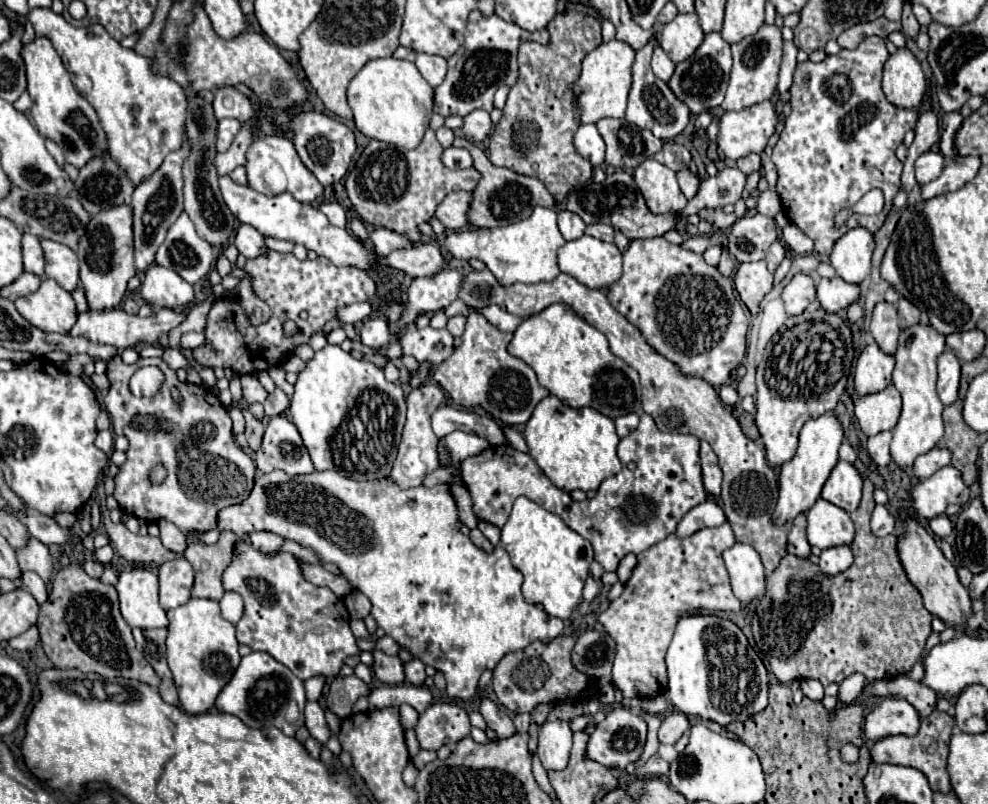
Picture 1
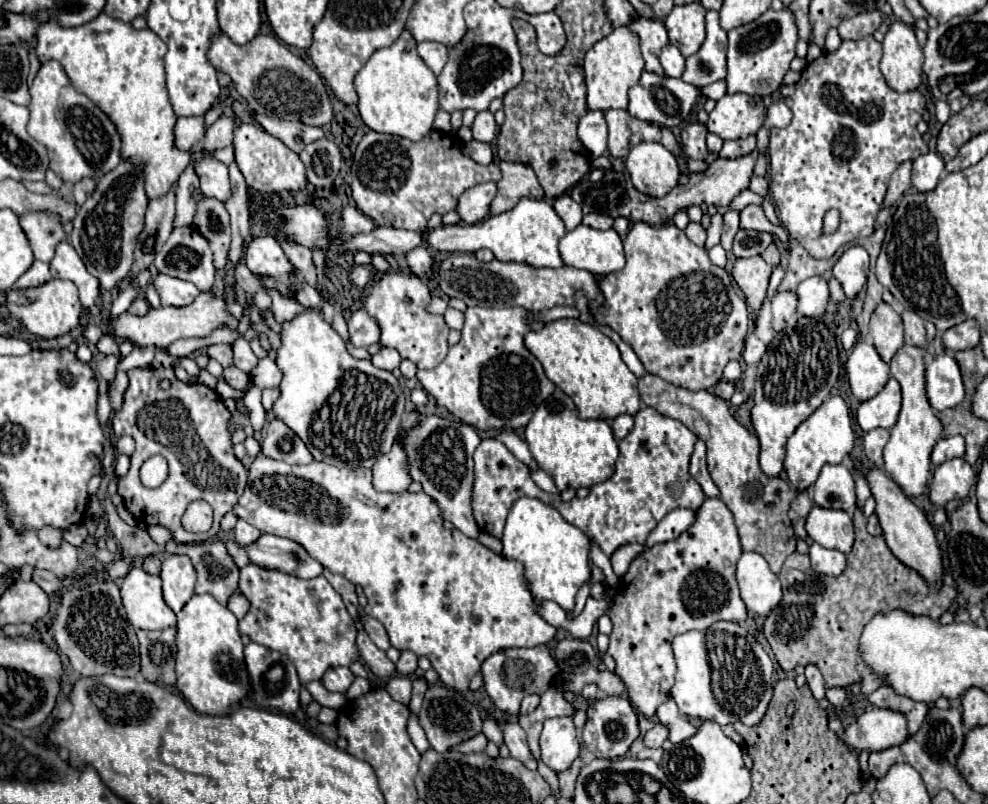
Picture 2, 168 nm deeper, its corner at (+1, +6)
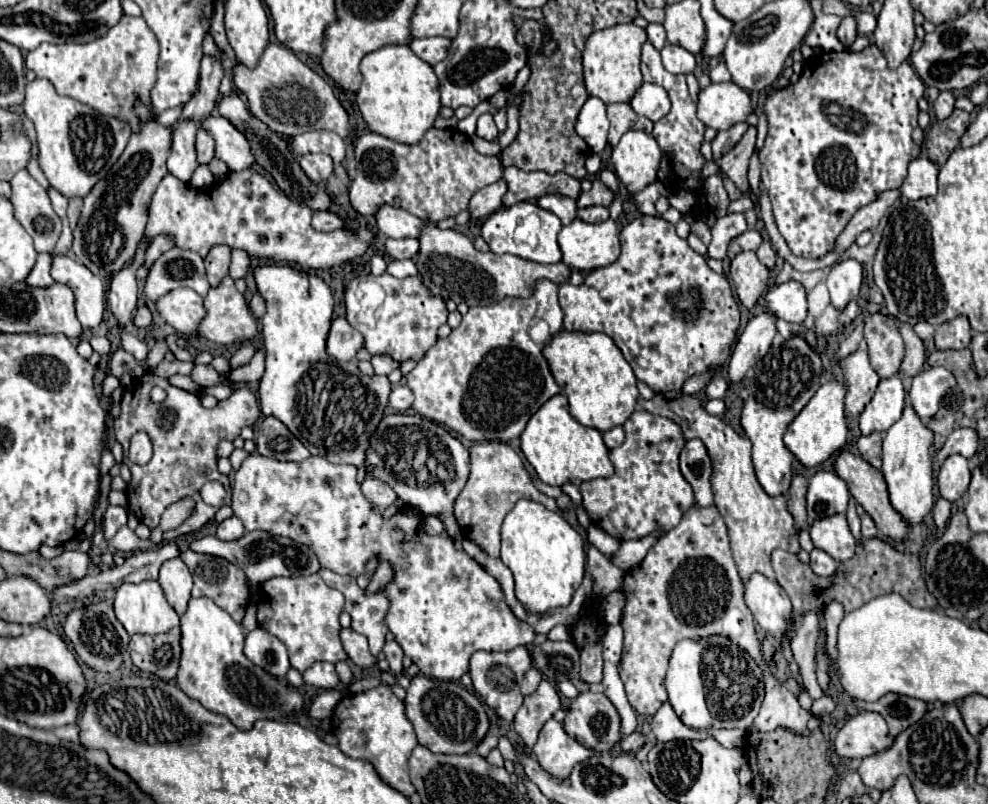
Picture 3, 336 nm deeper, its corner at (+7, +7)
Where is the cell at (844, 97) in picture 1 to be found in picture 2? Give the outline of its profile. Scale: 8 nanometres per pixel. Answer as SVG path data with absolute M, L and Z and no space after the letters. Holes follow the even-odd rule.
M868 35L860 41L842 41L838 51L808 63L796 83L794 95L786 99L786 105L794 113L792 123L786 129L770 129L770 189L778 217L790 237L800 241L816 259L828 259L846 243L872 235L892 173L902 161L916 159L928 151L928 145L916 129L926 107L922 93L910 91L900 95L892 91L880 73L880 57L882 45ZM830 207L840 211L840 227L832 235L822 235L822 217Z

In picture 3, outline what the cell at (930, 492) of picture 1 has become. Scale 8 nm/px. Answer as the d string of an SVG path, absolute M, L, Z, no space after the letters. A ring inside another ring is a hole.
M952 454L946 458L946 462L942 464L940 468L940 474L938 474L938 490L940 490L940 496L950 500L950 502L956 502L964 496L964 492L968 490L968 484L970 484L970 466L968 466L968 460L960 454Z

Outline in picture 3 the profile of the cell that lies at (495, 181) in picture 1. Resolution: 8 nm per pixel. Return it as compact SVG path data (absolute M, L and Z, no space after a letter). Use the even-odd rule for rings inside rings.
M510 166L504 170L504 178L508 182L508 192L502 200L506 208L518 202L524 202L524 200L536 200L552 192L560 192L570 198L578 198L580 194L580 180L564 172L558 172L558 174L548 174L544 170L524 172L524 170Z

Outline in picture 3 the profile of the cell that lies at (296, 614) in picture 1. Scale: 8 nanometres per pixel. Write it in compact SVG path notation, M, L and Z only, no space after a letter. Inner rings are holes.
M310 574L298 578L272 578L260 586L260 594L270 606L258 606L258 624L286 644L290 666L302 672L320 660L334 664L348 658L340 642L342 626L338 616L344 610L344 596L340 590L326 586L318 574Z

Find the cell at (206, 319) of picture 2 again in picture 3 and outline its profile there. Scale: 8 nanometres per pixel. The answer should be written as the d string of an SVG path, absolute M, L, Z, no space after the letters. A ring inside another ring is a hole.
M226 276L222 280L222 286L216 286L216 288L210 288L208 296L204 298L204 306L208 310L206 318L202 320L202 326L198 328L200 336L210 340L210 342L216 342L216 344L226 344L226 346L234 346L238 342L246 342L250 338L254 338L258 332L260 332L260 326L258 326L258 320L256 316L252 314L244 294L240 294L234 286L234 280L230 276Z

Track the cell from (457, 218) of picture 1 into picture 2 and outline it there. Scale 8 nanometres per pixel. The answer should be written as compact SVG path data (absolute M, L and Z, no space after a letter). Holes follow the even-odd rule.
M496 183L474 185L474 187L466 189L458 197L456 213L468 225L478 223L478 221L482 221L488 215L488 203L494 199L494 195L496 195Z

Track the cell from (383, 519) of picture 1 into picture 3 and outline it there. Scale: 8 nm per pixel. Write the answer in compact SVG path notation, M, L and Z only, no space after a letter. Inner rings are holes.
M258 452L250 454L238 468L232 484L232 512L244 524L246 532L266 530L276 536L292 538L306 544L320 560L322 568L338 574L358 576L364 572L366 562L378 554L380 560L390 560L394 580L382 590L390 598L386 624L396 636L396 642L406 656L420 668L420 672L434 680L460 680L468 672L468 660L476 650L512 650L526 646L534 640L534 630L520 622L506 606L498 582L476 564L464 550L456 550L454 542L446 536L430 536L424 532L418 512L410 506L398 510L392 518L384 520L374 514L366 502L356 480L358 468L348 464L332 464L322 456L310 456L302 462L278 462Z

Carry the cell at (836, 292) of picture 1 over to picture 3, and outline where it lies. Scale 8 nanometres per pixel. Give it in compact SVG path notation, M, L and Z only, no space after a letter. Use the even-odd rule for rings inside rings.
M794 280L780 286L772 286L764 296L764 300L766 300L766 310L770 310L776 318L782 318L786 322L800 324L808 314L804 286L800 286L800 282Z

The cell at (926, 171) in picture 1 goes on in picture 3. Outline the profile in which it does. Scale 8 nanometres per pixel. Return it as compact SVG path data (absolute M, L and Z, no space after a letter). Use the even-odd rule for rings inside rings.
M916 158L908 166L908 176L900 194L908 200L920 200L938 192L938 166L928 158Z

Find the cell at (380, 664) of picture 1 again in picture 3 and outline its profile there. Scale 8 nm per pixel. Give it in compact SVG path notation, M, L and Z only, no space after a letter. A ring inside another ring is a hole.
M342 628L340 630L340 640L342 640L342 646L348 654L348 658L360 666L360 668L370 668L376 664L376 658L368 652L368 646L366 646L366 638L362 634L358 634L356 630L352 628Z

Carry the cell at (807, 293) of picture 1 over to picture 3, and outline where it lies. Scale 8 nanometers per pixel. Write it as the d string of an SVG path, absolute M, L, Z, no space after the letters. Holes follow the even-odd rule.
M762 312L746 324L728 360L730 384L738 384L746 376L746 372L754 368L758 360L764 358L774 336L776 336L776 326L774 326L774 316L770 312Z

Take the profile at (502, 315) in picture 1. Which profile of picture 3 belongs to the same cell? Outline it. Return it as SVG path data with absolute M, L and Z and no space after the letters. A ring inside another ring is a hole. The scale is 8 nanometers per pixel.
M638 216L636 220L632 220L630 224L626 224L622 228L620 242L622 242L622 252L620 252L620 256L618 256L616 262L592 270L580 286L572 286L572 284L562 284L560 286L558 298L560 298L562 312L564 312L564 328L568 332L604 332L604 334L608 334L616 342L616 346L622 350L624 358L628 360L628 364L632 366L632 370L634 370L634 374L636 374L636 378L640 382L644 382L646 386L650 386L654 392L678 392L682 388L682 384L688 378L692 378L694 374L704 374L706 370L710 370L710 366L722 366L728 360L730 348L736 342L736 332L738 332L738 326L740 326L740 312L738 312L738 304L736 304L736 298L732 294L730 282L724 278L724 274L712 272L708 268L704 256L696 254L688 246L688 242L682 240L676 234L676 228L672 224L668 224L666 220L662 220L662 218L656 218L656 216Z

